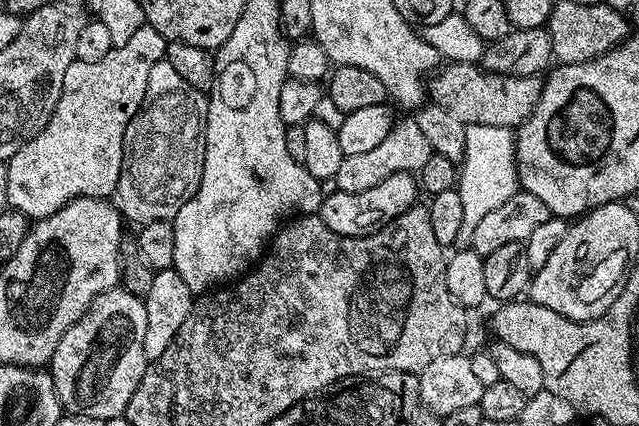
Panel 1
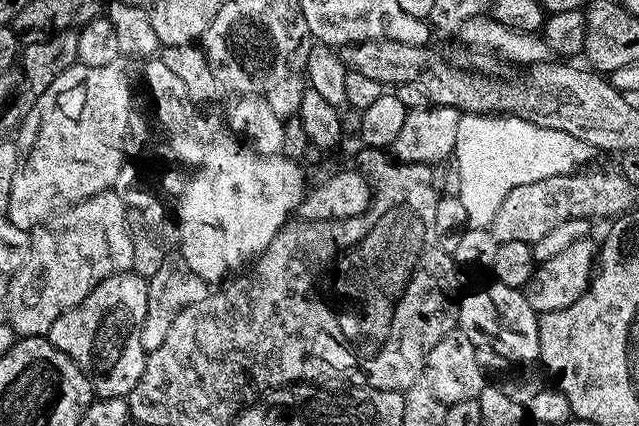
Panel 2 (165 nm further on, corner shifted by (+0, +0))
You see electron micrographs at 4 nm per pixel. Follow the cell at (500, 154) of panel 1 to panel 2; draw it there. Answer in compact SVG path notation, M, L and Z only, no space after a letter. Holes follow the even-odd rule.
M461 115L454 163L460 179L459 197L466 210L468 227L491 229L494 214L498 214L510 190L526 186L526 182L538 182L542 178L570 176L583 169L591 156L594 156L594 149L574 138L574 134L550 130L520 116Z

